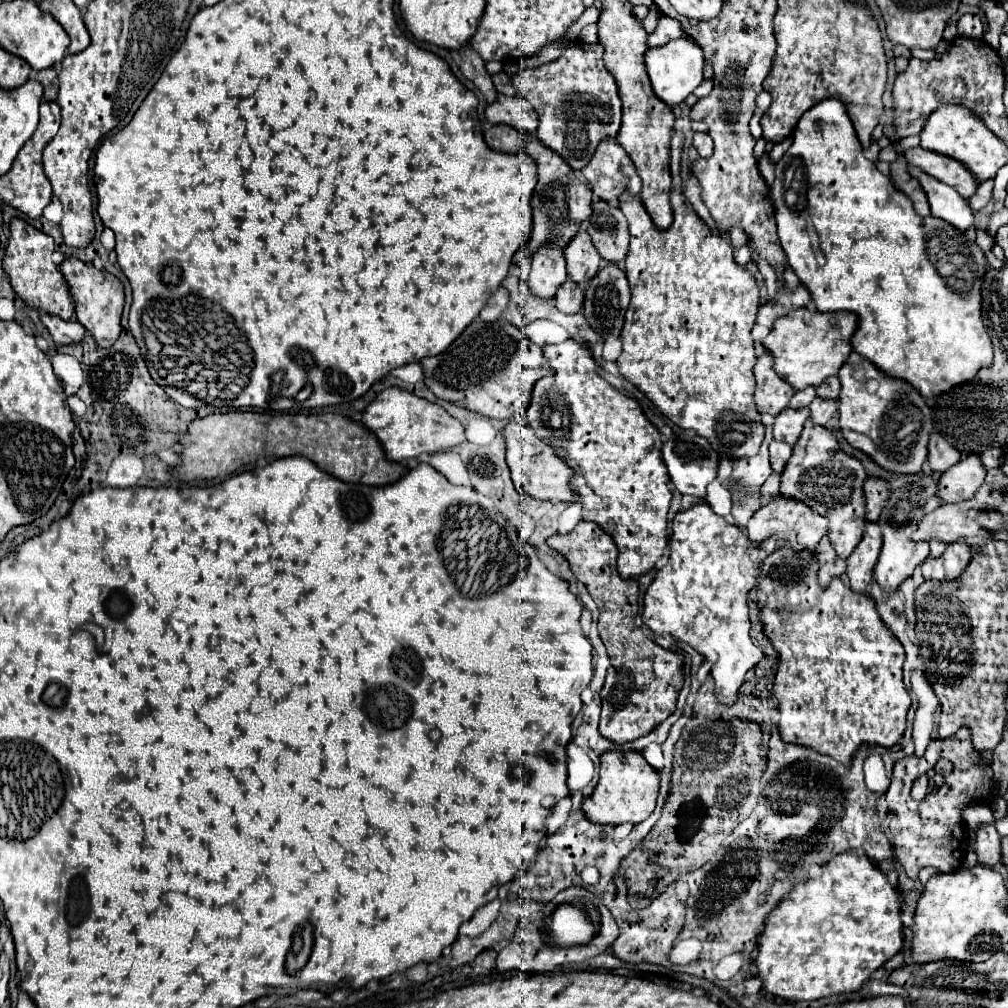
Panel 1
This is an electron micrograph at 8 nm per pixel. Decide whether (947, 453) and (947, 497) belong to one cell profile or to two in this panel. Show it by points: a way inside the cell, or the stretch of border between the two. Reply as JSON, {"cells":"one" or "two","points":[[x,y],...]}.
{"cells":"two","points":[[938,475],[945,473],[946,469],[949,469],[950,467],[952,467],[952,465],[957,464],[957,462],[960,460],[962,453]]}

